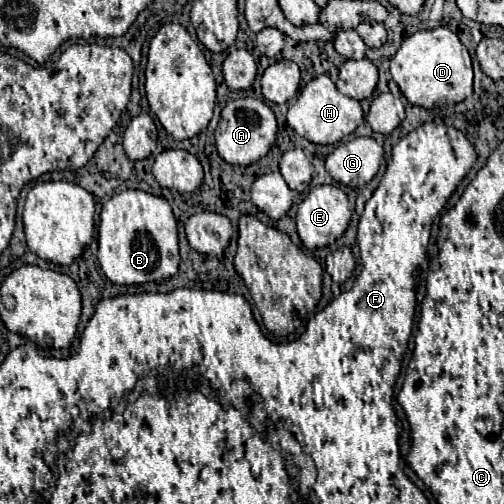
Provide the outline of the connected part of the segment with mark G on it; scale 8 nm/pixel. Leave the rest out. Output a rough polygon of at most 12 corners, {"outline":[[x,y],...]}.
{"outline":[[358,136],[326,156],[336,182],[360,188],[374,178],[384,150]]}

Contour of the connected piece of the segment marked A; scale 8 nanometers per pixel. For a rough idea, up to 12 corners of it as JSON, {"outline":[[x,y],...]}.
{"outline":[[232,100],[216,128],[218,154],[248,166],[276,140],[274,112]]}

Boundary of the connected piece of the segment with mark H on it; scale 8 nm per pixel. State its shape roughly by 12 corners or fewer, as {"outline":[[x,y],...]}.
{"outline":[[326,76],[288,106],[288,124],[314,144],[352,134],[364,112]]}

